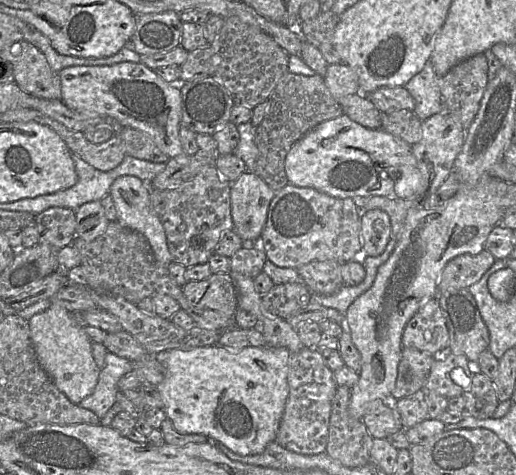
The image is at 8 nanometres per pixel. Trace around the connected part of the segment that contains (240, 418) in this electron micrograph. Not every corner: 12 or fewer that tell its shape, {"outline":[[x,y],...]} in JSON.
{"outline":[[287,348],[160,355],[181,434],[242,456],[276,440]]}

